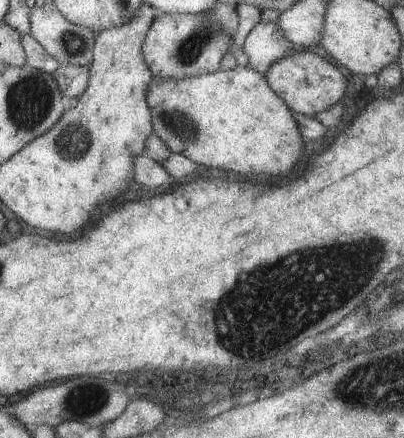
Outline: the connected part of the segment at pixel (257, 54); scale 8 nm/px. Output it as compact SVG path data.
M260 21L247 35L244 52L248 55L250 66L263 74L294 48L283 35L278 21Z

